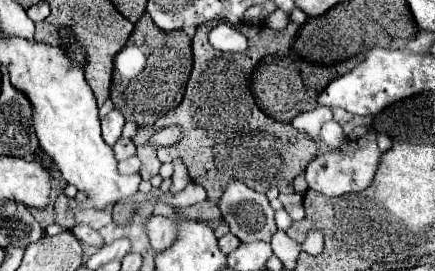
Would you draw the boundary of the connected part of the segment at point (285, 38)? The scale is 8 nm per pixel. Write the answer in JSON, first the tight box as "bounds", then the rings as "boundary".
{"bounds":[134,21,318,221],"boundary":[[[210,21],[196,27],[196,35],[192,39],[194,67],[180,105],[166,111],[152,125],[140,127],[134,137],[136,145],[144,145],[148,137],[162,127],[182,127],[182,141],[166,149],[166,161],[172,161],[174,157],[184,161],[190,179],[208,191],[206,203],[178,209],[182,217],[200,221],[220,219],[222,213],[216,203],[230,181],[242,181],[258,193],[266,193],[270,187],[278,187],[280,193],[294,193],[292,179],[300,175],[318,153],[318,141],[298,133],[290,123],[278,123],[266,117],[250,93],[250,73],[254,71],[254,65],[268,55],[289,55],[292,39],[300,26],[288,23],[284,31],[274,31],[264,23],[240,23],[234,29],[248,39],[248,49],[244,53],[224,53],[216,51],[208,43],[208,33],[216,25],[216,21]]]}

